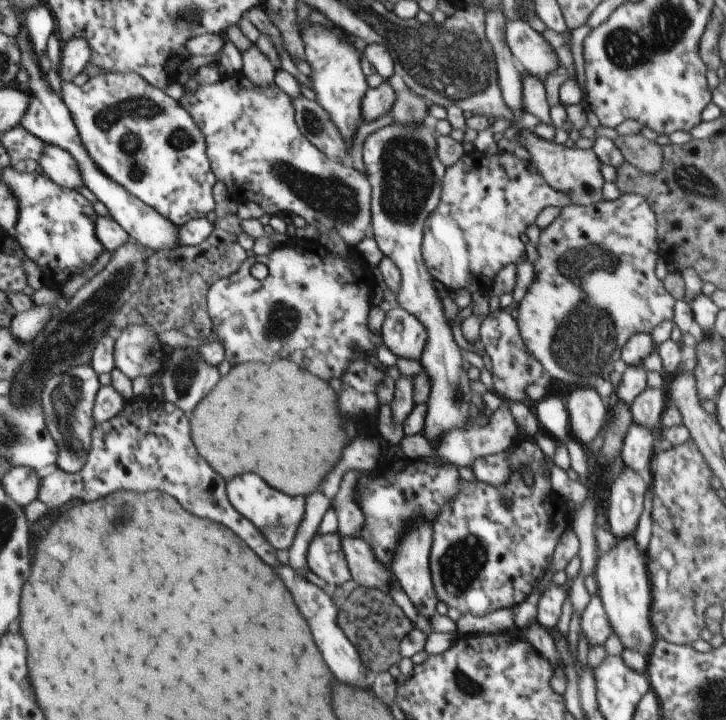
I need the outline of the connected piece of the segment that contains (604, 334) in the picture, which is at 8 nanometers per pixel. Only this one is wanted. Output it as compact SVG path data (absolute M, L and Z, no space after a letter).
M625 193L613 202L603 199L601 202L588 207L572 203L562 207L560 216L548 228L541 230L540 242L536 246L538 260L533 264L534 280L532 280L528 292L524 294L524 298L519 301L519 314L516 323L526 348L542 364L548 379L554 378L554 380L560 380L560 382L566 382L566 384L572 384L572 386L590 384L590 382L594 382L594 378L596 380L598 378L608 380L613 371L614 362L621 359L621 349L632 336L639 333L648 334L662 322L673 321L676 301L666 291L662 280L658 280L655 274L656 264L658 264L659 259L659 248L658 244L656 244L657 231L658 221L656 220L655 212L652 212L651 206L647 204L647 201L642 196L635 193Z

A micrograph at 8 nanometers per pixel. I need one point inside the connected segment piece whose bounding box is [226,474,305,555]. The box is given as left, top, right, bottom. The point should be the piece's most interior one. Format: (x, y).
(278, 515)

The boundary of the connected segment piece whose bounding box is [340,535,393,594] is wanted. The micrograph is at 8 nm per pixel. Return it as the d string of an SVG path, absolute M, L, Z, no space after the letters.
M340 535L340 544L349 565L351 579L359 587L378 588L388 594L393 573L376 560L368 542L364 542L361 537L346 538Z

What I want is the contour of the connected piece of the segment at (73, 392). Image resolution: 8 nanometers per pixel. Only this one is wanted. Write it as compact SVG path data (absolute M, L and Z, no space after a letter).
M90 365L70 366L61 374L54 374L50 380L46 380L42 388L41 402L48 432L58 448L58 468L66 473L78 472L86 460L94 430L94 418L92 408L96 399L96 392L100 389L98 375Z

